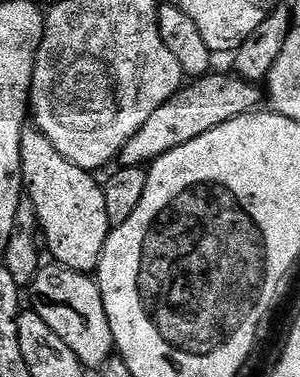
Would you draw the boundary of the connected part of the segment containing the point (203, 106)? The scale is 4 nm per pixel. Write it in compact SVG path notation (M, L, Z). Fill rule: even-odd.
M209 73L193 78L187 85L181 86L169 102L156 110L155 118L164 119L160 123L161 129L176 134L175 146L186 145L194 141L194 137L202 137L202 133L210 133L210 129L226 125L226 121L234 121L234 117L255 112L259 108L256 106L259 105L260 99L262 103L262 91L261 88L260 91L256 88L259 86L255 82L241 79L235 73L216 74Z

